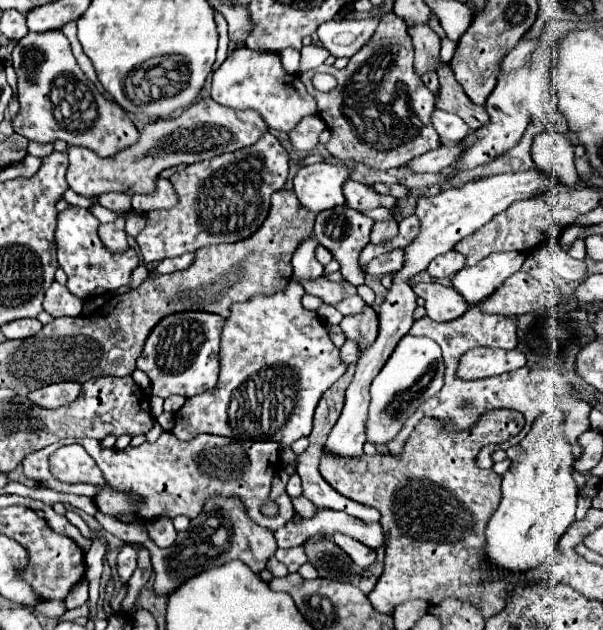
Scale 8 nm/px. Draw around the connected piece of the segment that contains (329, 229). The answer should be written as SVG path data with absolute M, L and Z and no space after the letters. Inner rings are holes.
M343 205L343 207L335 207L335 209L329 209L329 211L323 211L317 215L317 221L315 221L315 239L331 251L333 259L339 261L341 265L341 275L345 281L353 283L353 285L363 285L365 283L365 273L359 271L359 255L363 251L363 247L371 241L369 239L369 233L371 233L371 227L373 227L373 219L361 215L359 211Z

